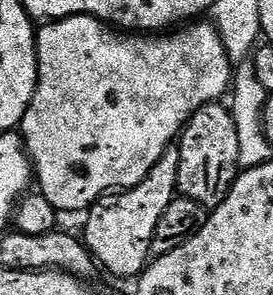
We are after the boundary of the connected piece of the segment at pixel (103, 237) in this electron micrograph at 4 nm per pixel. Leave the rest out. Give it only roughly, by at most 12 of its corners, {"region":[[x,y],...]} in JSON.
{"region":[[180,147],[134,188],[88,209],[102,269],[140,277],[175,199]]}

